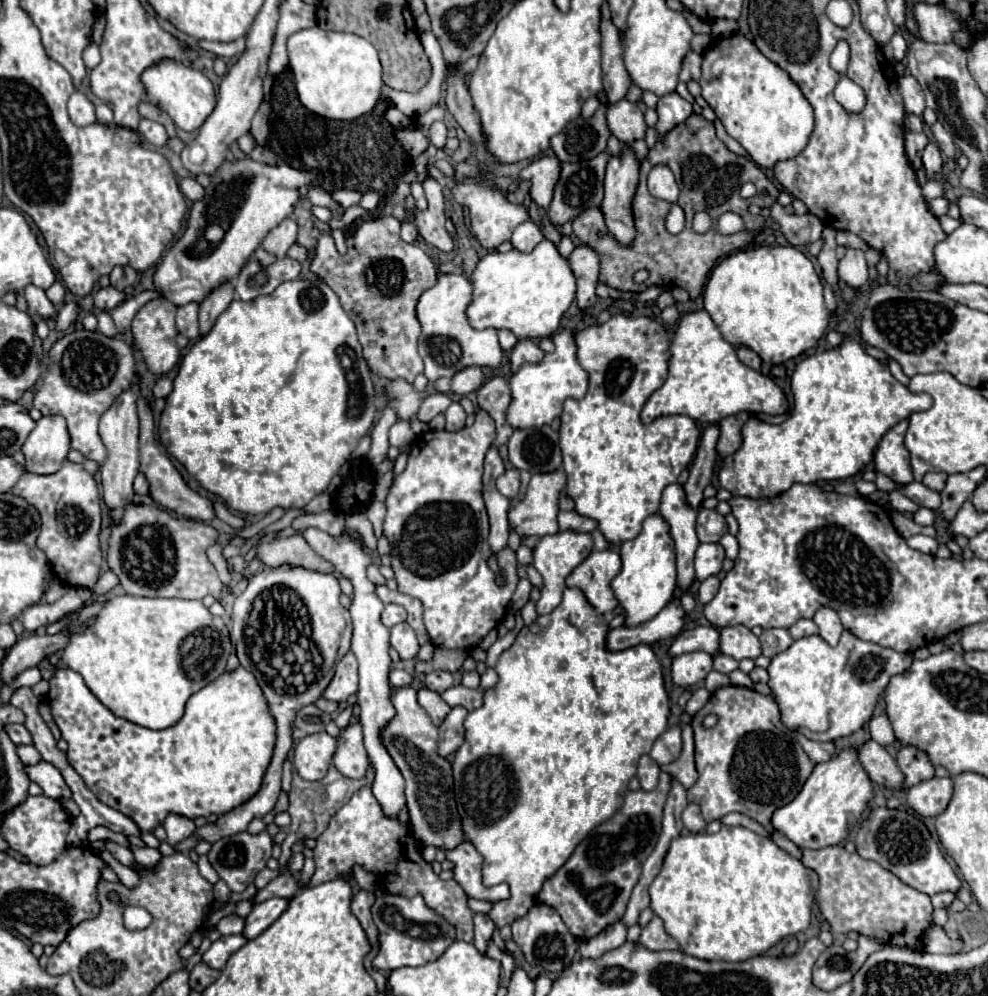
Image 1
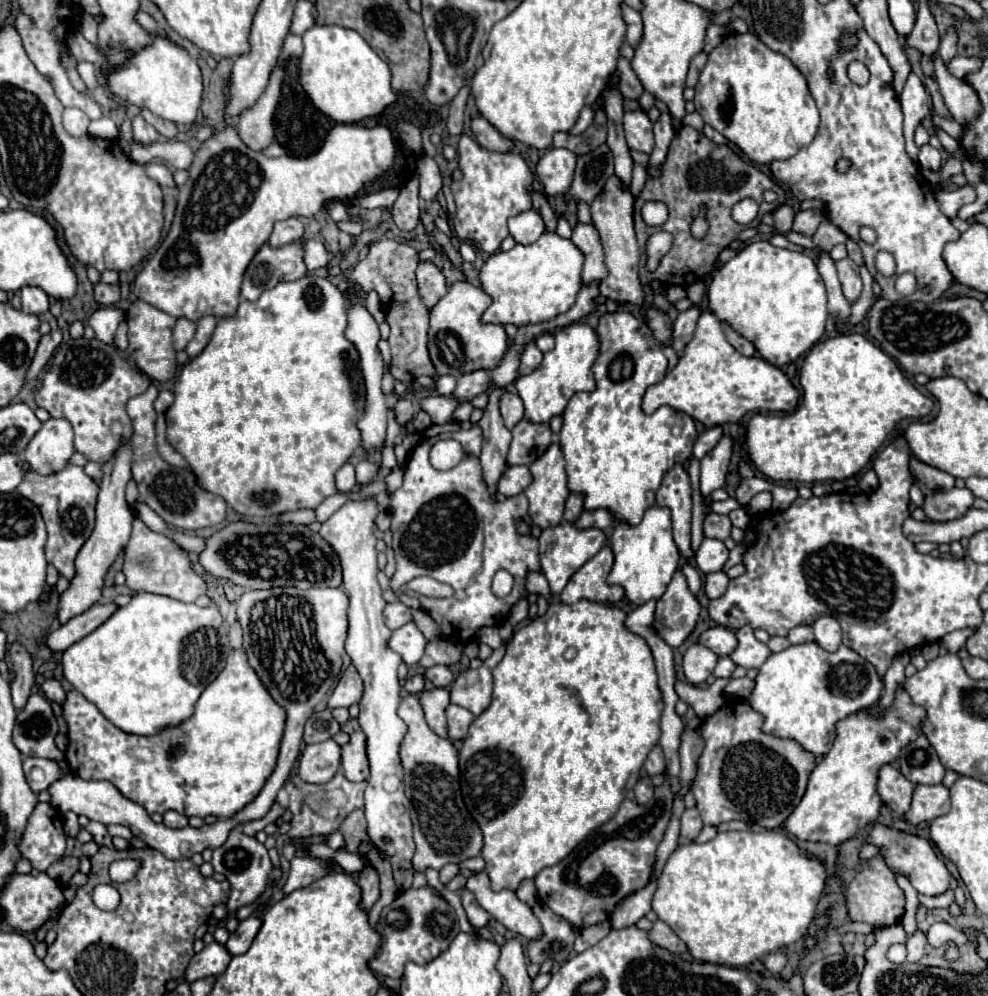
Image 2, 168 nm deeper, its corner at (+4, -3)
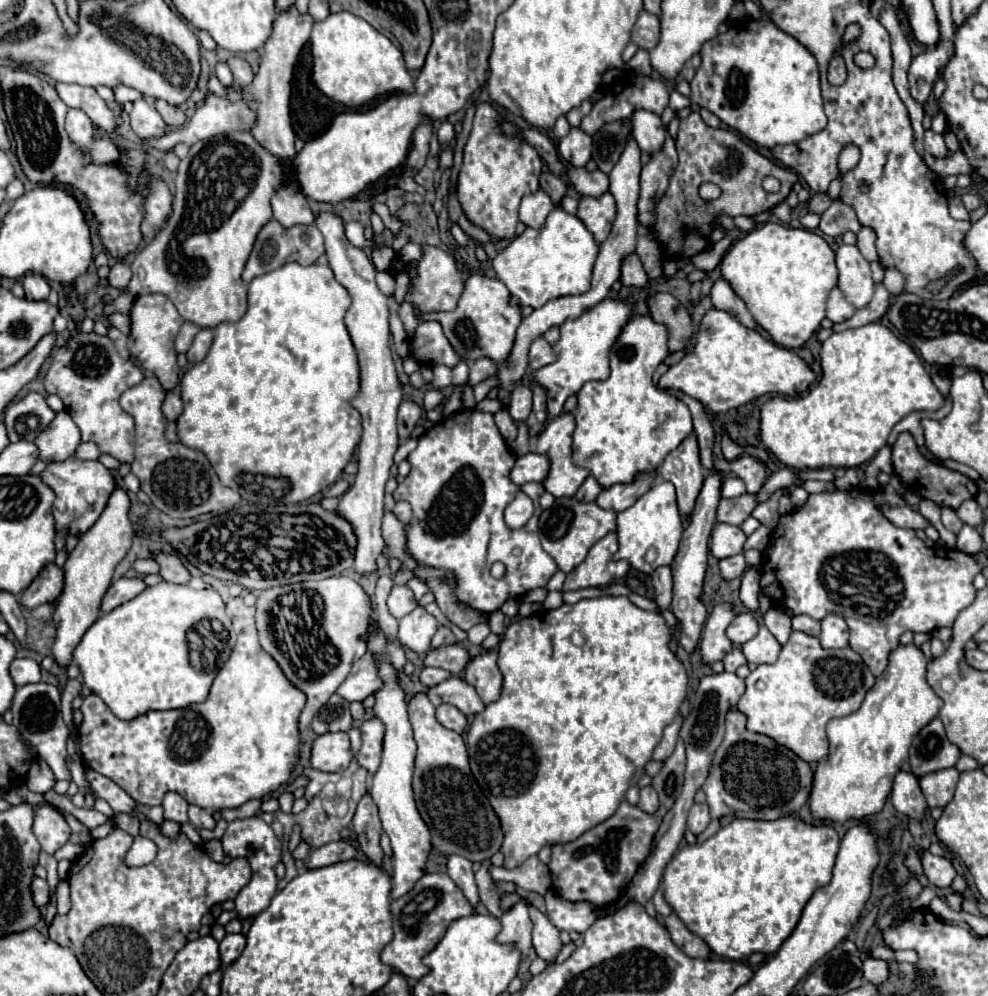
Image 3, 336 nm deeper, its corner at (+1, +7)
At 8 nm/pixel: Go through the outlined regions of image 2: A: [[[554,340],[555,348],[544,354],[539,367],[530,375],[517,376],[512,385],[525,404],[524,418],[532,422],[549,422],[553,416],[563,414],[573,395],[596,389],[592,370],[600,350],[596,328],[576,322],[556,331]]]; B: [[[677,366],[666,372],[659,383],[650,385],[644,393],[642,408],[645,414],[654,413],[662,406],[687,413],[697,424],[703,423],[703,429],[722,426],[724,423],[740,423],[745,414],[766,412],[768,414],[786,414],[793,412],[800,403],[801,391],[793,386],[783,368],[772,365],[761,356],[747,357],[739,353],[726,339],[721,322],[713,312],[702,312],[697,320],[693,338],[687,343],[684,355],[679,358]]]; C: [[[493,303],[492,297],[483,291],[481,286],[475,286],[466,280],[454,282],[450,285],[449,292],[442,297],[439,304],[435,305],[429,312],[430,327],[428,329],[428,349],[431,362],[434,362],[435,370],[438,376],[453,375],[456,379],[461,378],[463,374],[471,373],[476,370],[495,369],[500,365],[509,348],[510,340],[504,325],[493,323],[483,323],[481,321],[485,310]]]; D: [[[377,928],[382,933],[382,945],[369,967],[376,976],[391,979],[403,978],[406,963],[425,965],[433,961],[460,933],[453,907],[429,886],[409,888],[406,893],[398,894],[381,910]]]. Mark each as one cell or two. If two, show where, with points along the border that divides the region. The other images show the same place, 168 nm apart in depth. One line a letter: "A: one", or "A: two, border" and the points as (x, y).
A: one
B: one
C: one
D: one

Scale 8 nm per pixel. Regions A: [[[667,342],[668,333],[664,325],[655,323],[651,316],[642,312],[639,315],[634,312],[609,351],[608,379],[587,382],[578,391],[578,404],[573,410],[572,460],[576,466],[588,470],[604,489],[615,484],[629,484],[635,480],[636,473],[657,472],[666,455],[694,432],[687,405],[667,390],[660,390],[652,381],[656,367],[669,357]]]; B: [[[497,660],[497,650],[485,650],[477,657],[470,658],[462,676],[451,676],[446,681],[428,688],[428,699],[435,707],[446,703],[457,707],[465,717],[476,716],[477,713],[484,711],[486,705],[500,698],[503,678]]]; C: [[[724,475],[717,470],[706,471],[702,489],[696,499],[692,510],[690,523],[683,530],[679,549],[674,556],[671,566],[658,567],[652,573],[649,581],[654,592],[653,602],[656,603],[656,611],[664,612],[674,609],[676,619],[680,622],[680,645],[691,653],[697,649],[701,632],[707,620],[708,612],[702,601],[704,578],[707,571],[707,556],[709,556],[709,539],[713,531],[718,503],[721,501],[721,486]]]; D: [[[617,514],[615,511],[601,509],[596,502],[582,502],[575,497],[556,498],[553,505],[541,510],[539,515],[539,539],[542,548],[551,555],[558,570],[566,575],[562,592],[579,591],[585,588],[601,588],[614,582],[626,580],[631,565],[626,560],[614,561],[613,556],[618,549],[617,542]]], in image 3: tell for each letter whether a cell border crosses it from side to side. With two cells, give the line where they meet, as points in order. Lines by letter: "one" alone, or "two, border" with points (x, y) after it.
A: one
B: two, border (461, 677), (474, 689), (484, 706)
C: two, border (671, 566), (672, 587), (673, 608)
D: two, border (614, 532), (608, 532), (600, 538), (587, 551), (586, 556), (567, 574)

